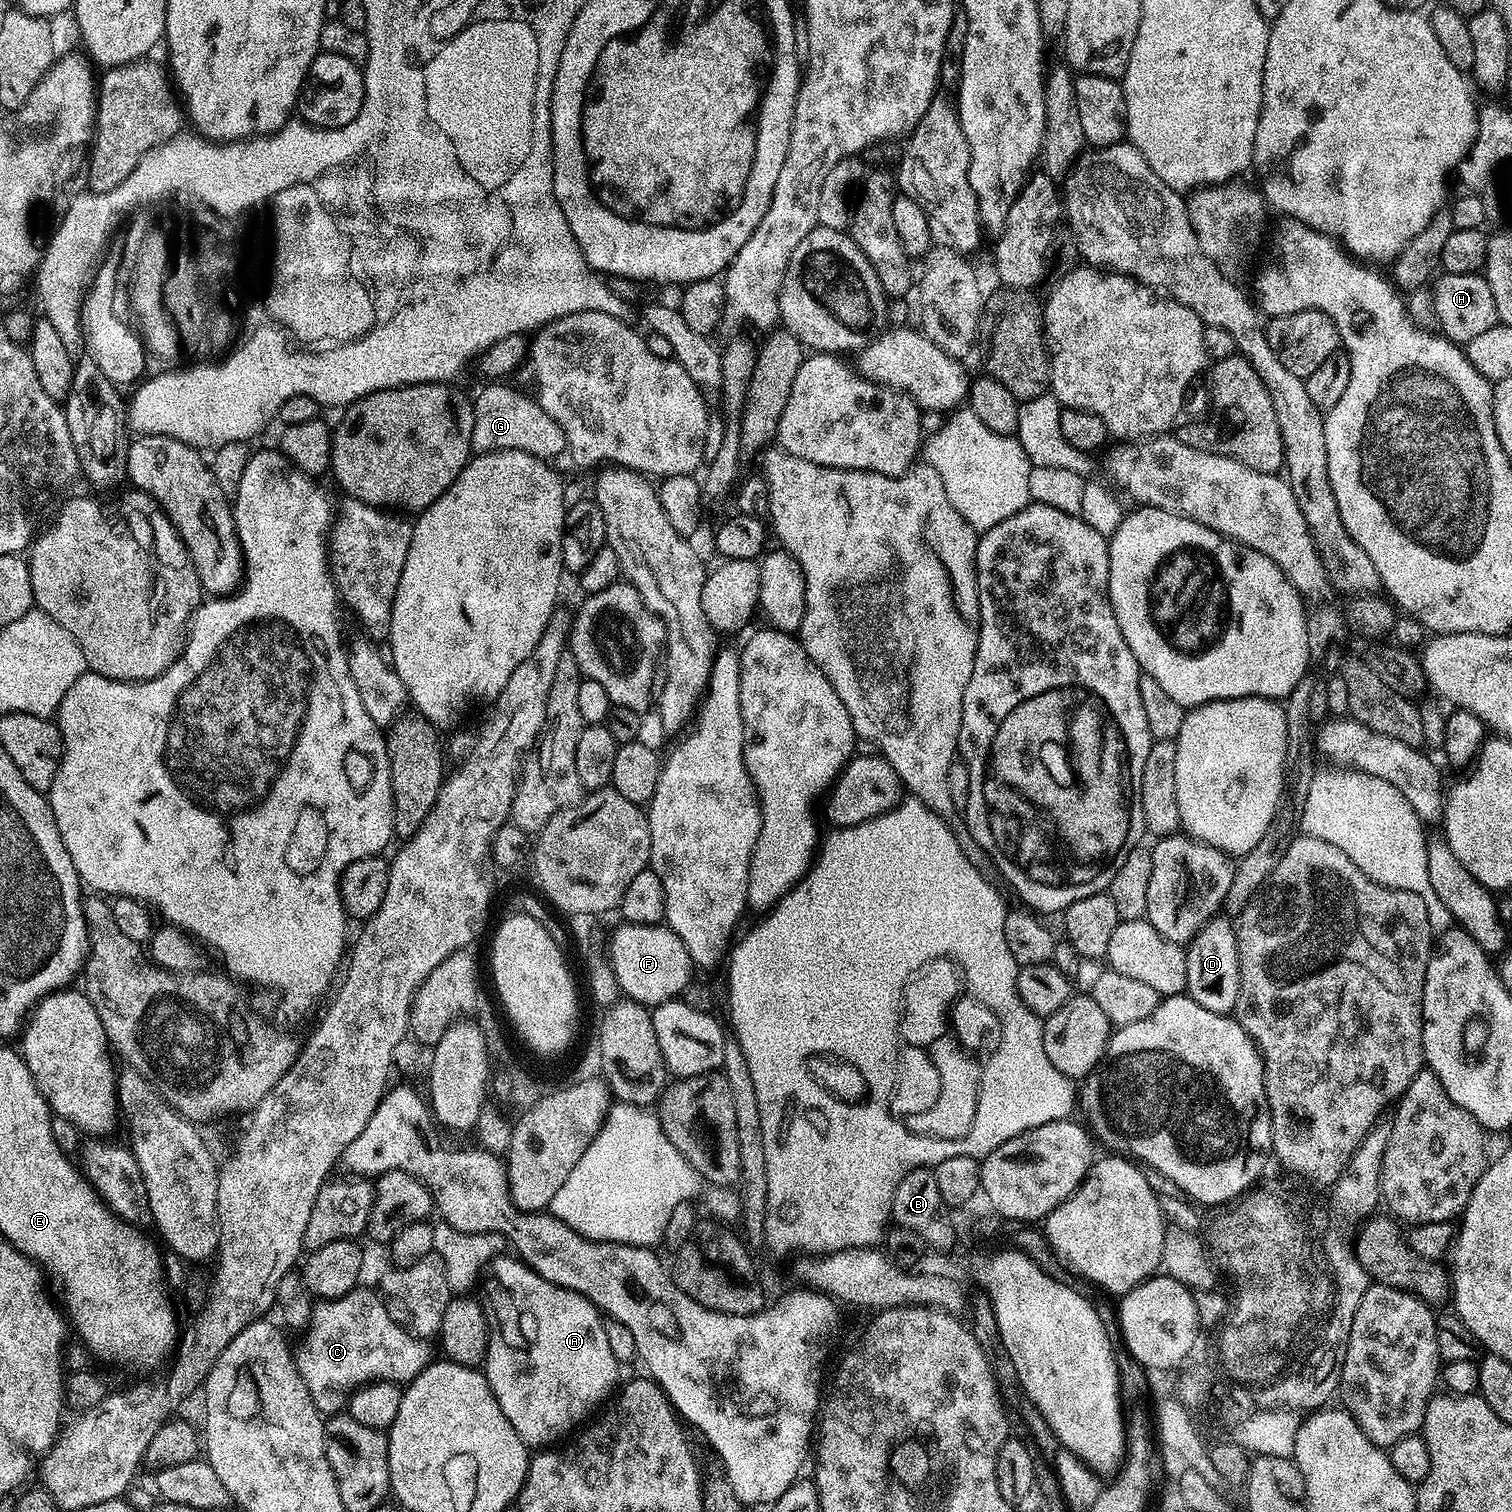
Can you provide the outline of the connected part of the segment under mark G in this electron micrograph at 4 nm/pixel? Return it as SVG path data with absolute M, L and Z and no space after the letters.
M504 382L485 383L485 388L474 396L473 453L522 450L549 462L555 461L555 456L563 457L568 439L562 426L558 426L558 422L554 422L554 418L550 418L550 414L546 414L546 410L542 410L542 406L531 395L526 396L506 385Z

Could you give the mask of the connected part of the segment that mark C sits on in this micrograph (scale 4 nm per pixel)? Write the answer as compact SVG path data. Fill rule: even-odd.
M357 1286L345 1296L320 1300L313 1307L309 1318L306 1327L308 1337L305 1338L304 1345L295 1349L296 1369L302 1374L302 1382L306 1382L306 1390L310 1390L310 1398L321 1414L339 1413L347 1405L349 1396L369 1382L388 1380L392 1384L407 1385L430 1363L428 1348L424 1345L427 1343L393 1320L381 1297L375 1291L372 1292L367 1292L363 1286Z

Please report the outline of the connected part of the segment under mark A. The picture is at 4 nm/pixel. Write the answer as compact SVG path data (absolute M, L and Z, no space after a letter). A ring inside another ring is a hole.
M495 1255L482 1272L482 1284L484 1282L482 1303L484 1306L484 1315L488 1318L489 1330L488 1349L484 1354L482 1371L484 1377L488 1380L490 1390L498 1398L498 1406L502 1406L502 1414L506 1414L510 1426L514 1426L514 1430L521 1436L525 1444L529 1446L535 1446L535 1444L540 1444L536 1446L552 1446L557 1443L555 1440L559 1436L566 1435L591 1410L592 1404L600 1404L608 1395L608 1399L613 1395L614 1389L617 1387L616 1379L619 1378L622 1368L621 1365L616 1363L614 1354L610 1351L610 1346L606 1339L606 1330L604 1329L605 1317L599 1308L594 1307L582 1294L578 1294L569 1288L558 1286L546 1278L542 1278L534 1269L529 1268L523 1260L517 1258L515 1255L504 1255Z

